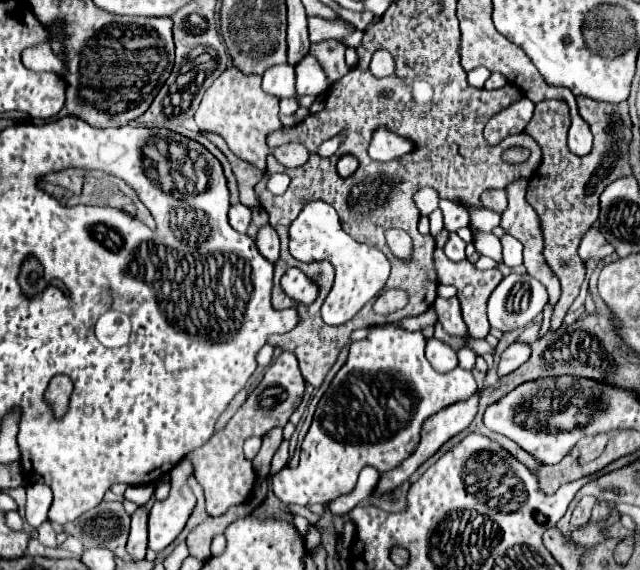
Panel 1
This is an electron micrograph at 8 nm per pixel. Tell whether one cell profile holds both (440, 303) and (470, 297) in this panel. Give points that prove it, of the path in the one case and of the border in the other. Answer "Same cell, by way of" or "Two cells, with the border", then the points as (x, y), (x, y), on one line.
Two cells, with the border (457, 296), (457, 298), (460, 299), (462, 317), (465, 321), (465, 324), (467, 324), (468, 335), (470, 335), (471, 338)

